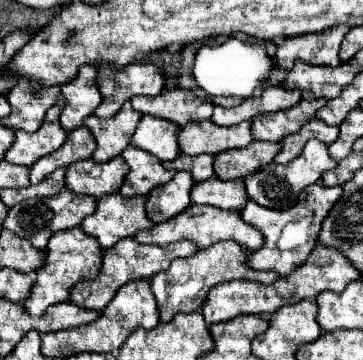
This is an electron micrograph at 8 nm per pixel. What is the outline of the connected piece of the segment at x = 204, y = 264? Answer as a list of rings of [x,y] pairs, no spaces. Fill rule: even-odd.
[[[221,241],[211,245],[209,249],[201,249],[199,253],[187,257],[187,259],[173,259],[171,267],[167,271],[157,273],[151,277],[151,289],[157,299],[159,311],[161,311],[161,321],[167,323],[171,321],[177,313],[191,313],[191,311],[201,311],[203,303],[207,301],[209,291],[227,281],[235,279],[249,279],[249,281],[259,281],[259,283],[273,283],[279,279],[277,273],[263,273],[263,271],[253,271],[247,267],[247,251],[235,243],[235,241]]]

